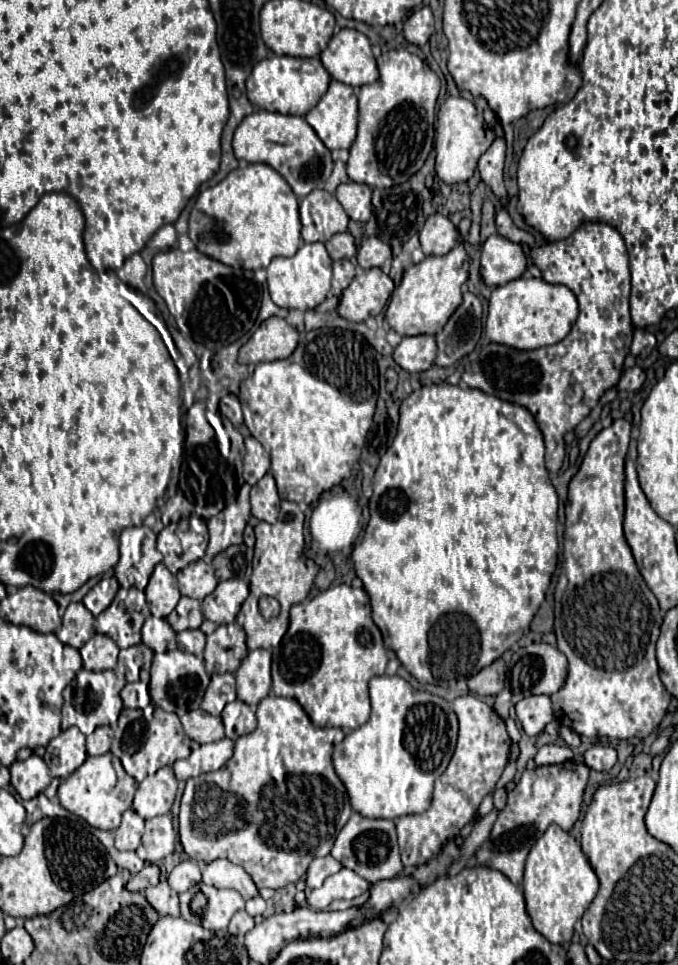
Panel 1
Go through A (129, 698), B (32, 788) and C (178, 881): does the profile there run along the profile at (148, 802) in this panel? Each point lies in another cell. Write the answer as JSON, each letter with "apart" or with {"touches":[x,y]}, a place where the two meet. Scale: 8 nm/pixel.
{"A":"apart","B":"apart","C":"apart"}

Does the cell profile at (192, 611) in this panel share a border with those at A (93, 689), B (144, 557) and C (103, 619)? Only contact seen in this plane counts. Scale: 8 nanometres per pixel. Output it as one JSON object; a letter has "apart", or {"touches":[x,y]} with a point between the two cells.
{"A":"apart","B":"apart","C":"apart"}

